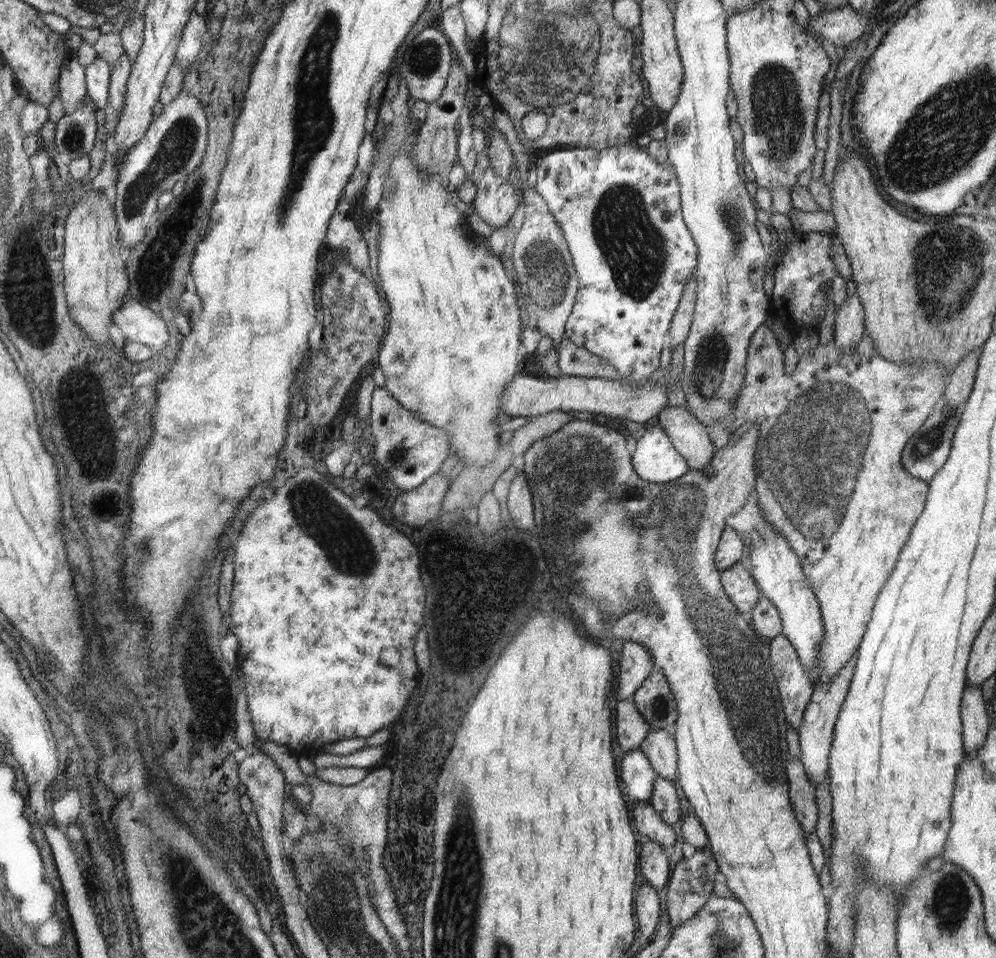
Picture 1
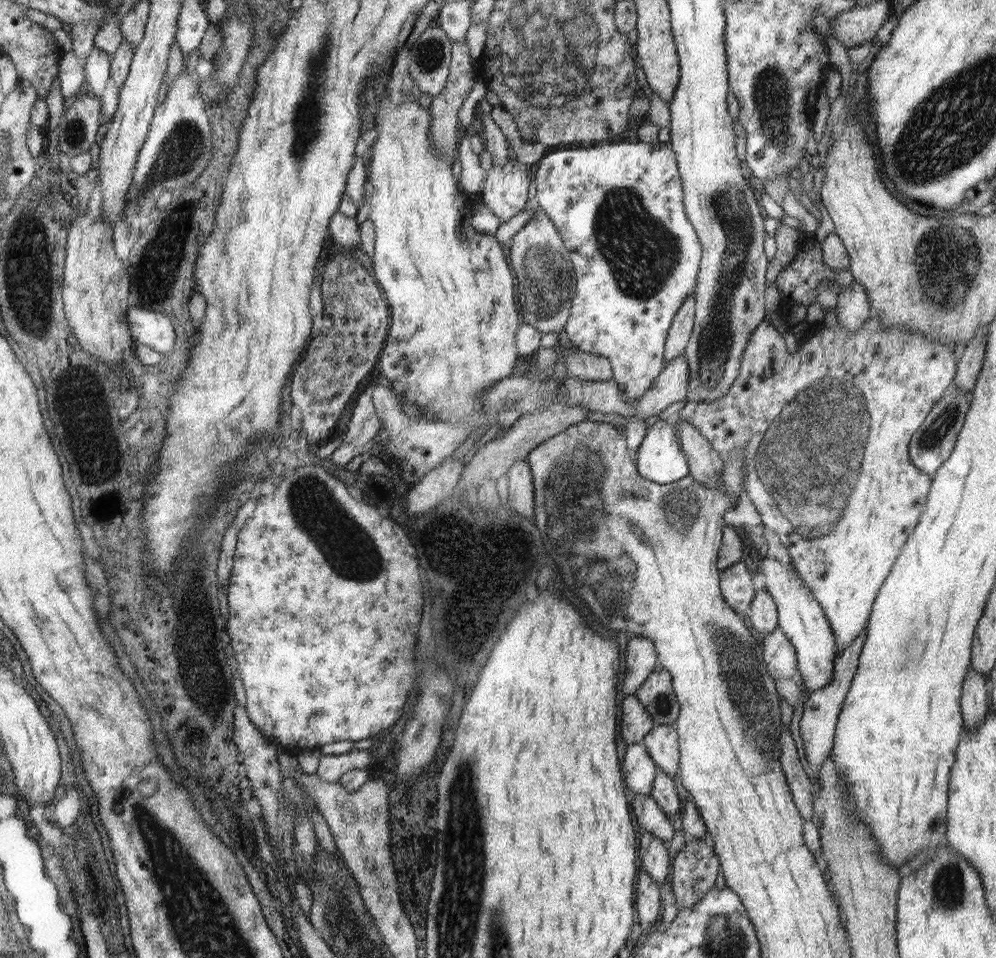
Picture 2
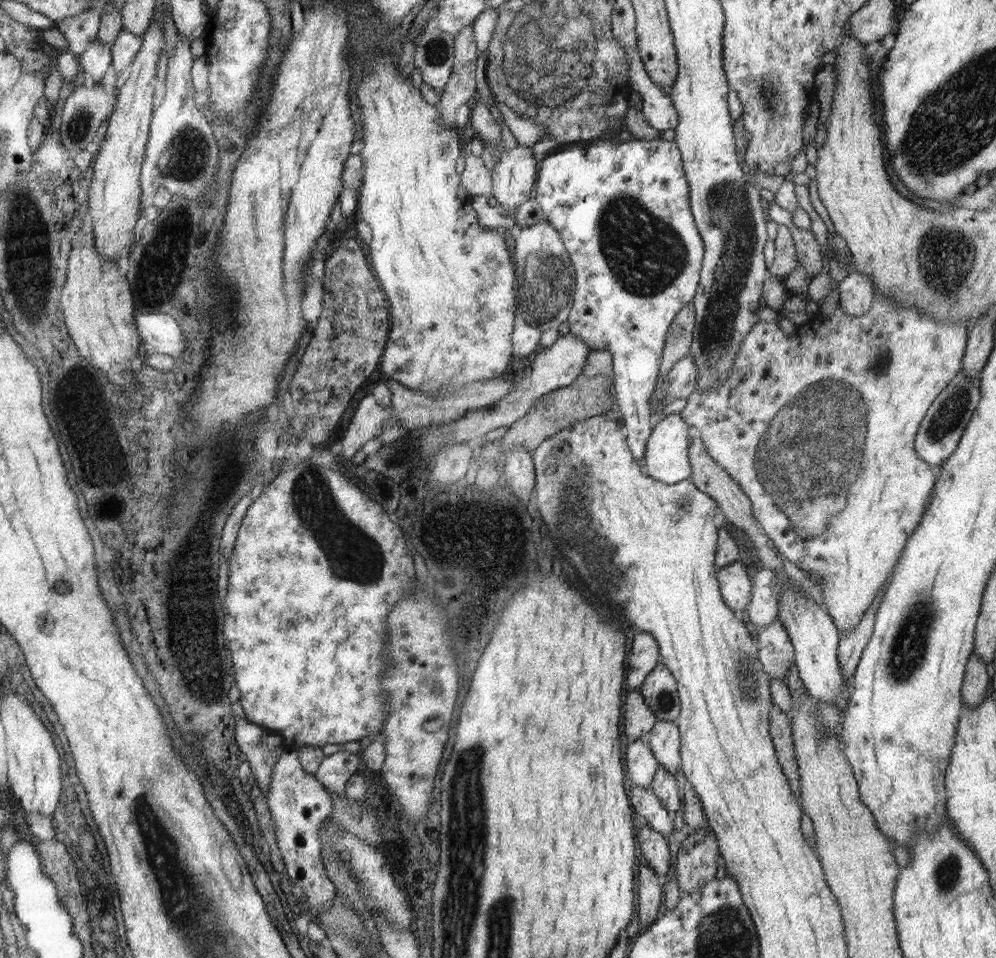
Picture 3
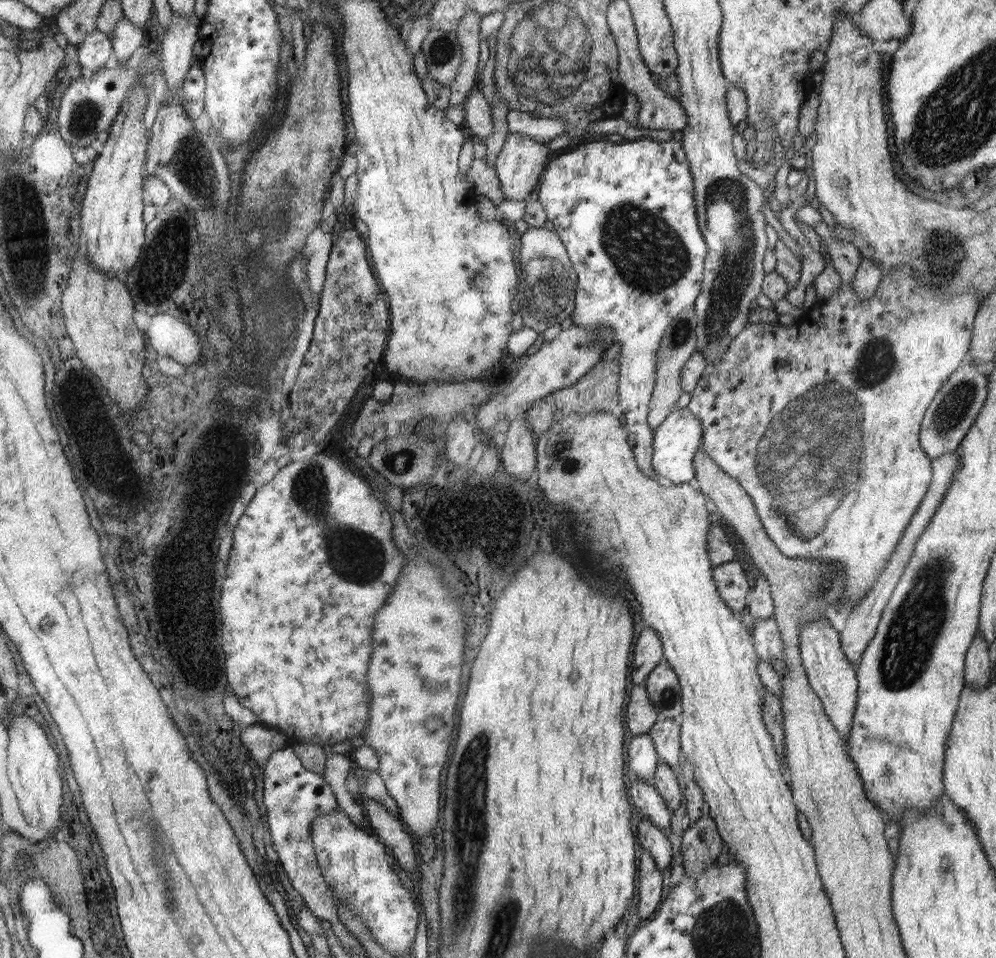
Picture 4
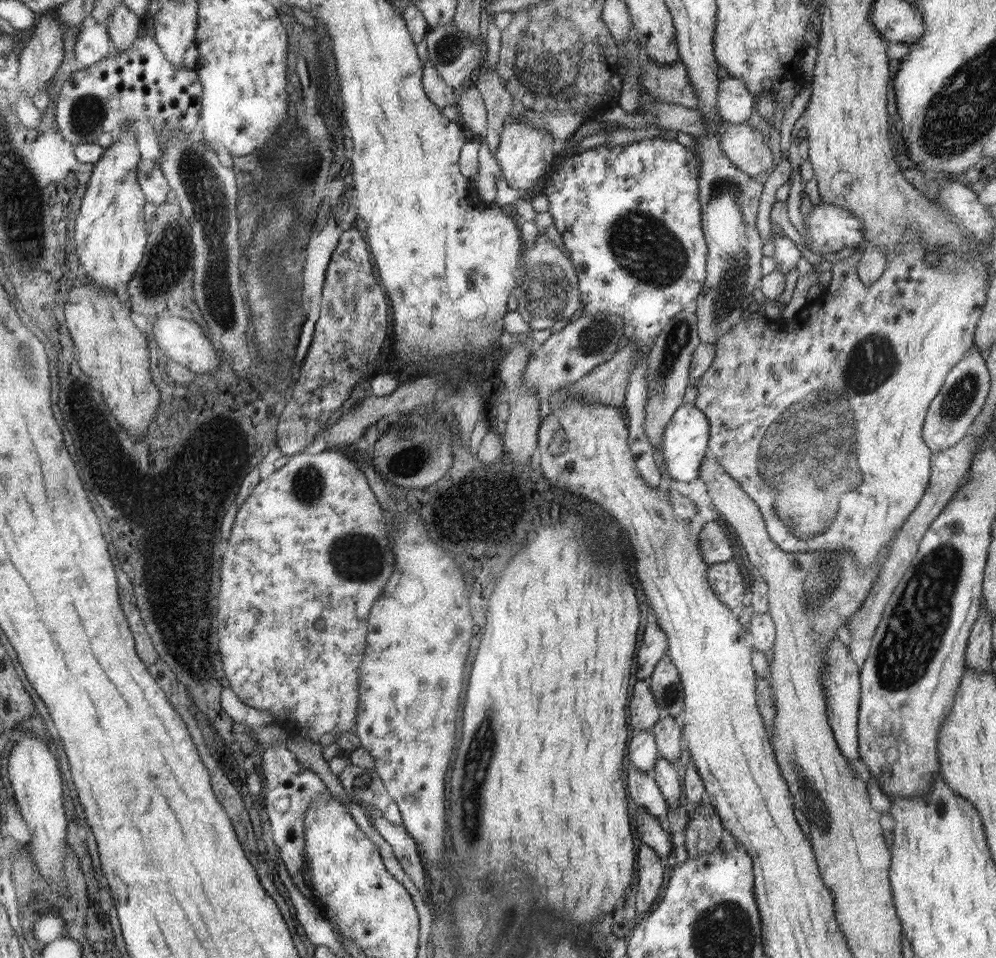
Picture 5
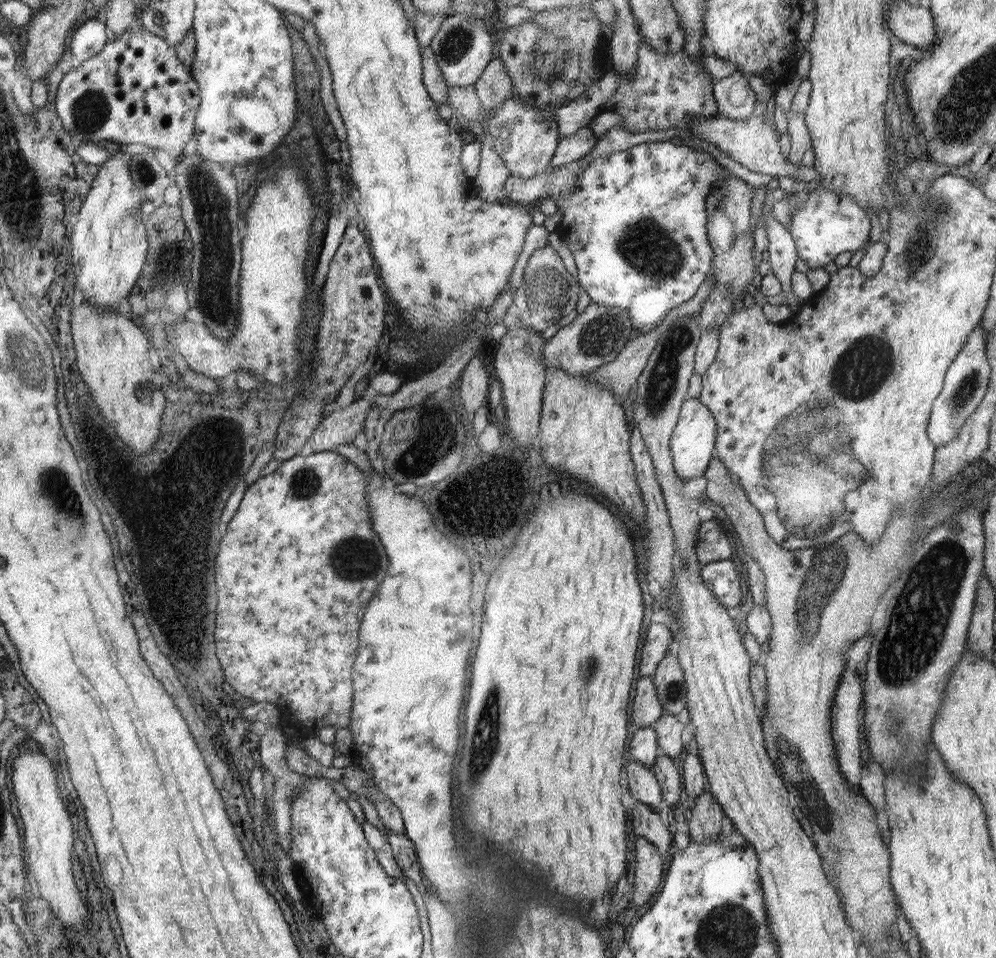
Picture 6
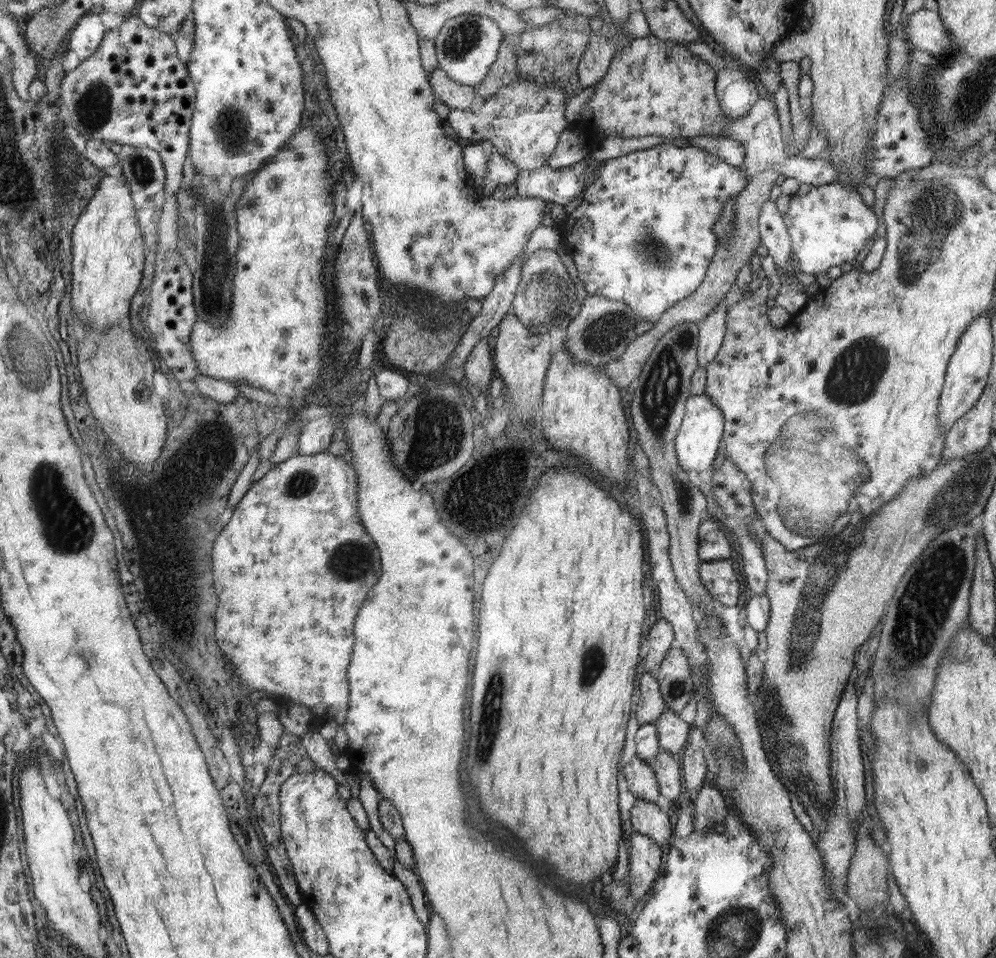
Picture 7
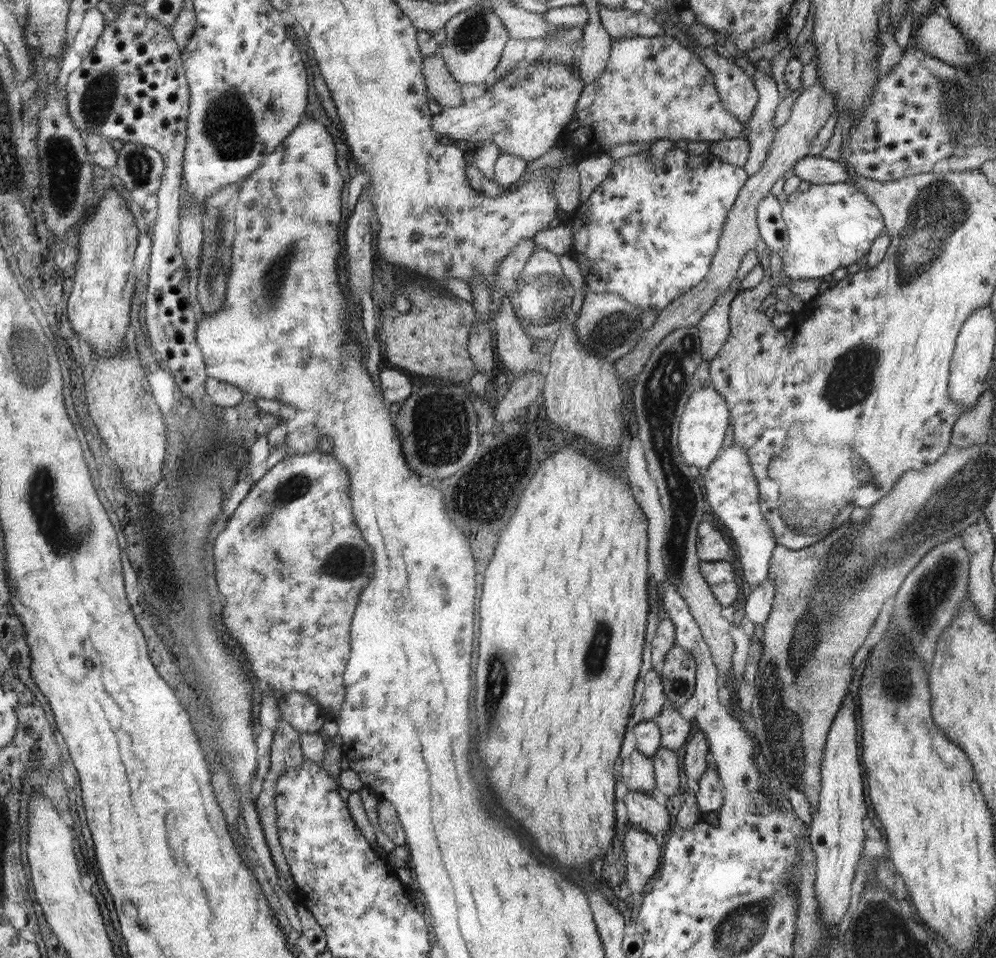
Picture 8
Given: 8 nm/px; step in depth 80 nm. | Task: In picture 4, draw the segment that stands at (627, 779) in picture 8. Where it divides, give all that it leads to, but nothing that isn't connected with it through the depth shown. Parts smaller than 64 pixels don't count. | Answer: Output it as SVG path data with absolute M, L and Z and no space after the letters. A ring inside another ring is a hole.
M632 777L628 780L630 796L634 803L634 807L642 812L644 816L649 818L649 821L654 825L664 830L670 826L670 810L666 806L665 800L661 793L654 788L652 781L640 780L637 777Z

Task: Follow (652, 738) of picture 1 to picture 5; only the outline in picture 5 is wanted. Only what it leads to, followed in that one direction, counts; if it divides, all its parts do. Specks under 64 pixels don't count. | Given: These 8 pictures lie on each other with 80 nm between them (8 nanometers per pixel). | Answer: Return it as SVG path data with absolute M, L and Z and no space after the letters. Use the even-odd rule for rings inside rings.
M662 715L659 721L651 728L657 741L660 758L665 758L671 763L680 760L682 752L682 740L680 740L680 722L676 724L676 718L670 715Z

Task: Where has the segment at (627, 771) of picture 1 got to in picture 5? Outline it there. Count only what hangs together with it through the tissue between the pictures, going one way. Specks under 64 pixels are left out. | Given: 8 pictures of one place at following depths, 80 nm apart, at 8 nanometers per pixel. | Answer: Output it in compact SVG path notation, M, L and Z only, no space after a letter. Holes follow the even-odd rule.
M650 731L636 732L629 742L629 759L631 766L636 766L642 772L652 773L660 758L657 741L654 733Z

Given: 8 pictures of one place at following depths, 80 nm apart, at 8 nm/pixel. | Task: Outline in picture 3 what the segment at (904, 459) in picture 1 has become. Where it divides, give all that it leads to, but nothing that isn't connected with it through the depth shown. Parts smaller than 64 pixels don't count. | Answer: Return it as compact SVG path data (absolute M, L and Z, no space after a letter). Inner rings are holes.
M963 372L956 375L938 395L922 420L914 441L914 450L926 464L939 468L954 452L980 399L979 379L969 378Z

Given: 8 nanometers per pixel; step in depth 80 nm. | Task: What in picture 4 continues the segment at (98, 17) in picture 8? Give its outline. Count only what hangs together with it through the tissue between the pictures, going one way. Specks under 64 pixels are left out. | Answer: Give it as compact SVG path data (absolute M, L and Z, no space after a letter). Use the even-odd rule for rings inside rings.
M96 29L84 38L77 50L78 64L90 72L96 72L106 67L110 54L112 54L110 37Z

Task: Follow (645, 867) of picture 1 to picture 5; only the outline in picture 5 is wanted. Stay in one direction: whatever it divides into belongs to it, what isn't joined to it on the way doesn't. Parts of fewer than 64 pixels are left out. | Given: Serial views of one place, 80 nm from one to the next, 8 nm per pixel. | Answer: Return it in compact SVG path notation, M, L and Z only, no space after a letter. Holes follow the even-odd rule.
M638 806L636 810L638 814L634 818L634 834L644 844L654 848L658 856L665 858L672 850L670 844L670 834L662 830L662 826L658 824L658 819L652 813Z

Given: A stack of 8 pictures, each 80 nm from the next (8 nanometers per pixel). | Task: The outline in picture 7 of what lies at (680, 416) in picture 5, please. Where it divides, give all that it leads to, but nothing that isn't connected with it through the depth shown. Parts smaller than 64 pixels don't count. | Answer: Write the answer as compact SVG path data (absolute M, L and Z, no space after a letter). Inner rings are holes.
M705 393L690 395L685 404L685 413L676 438L673 440L680 466L686 471L709 473L714 465L716 452L723 441L725 428L724 412L713 403L712 397Z

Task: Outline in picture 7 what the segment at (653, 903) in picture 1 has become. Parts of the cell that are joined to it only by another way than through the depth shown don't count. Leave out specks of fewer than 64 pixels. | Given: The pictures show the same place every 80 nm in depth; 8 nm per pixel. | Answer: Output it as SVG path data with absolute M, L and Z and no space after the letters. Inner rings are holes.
M632 831L630 835L629 863L630 888L634 898L644 898L654 880L659 878L662 866L662 848L656 846L657 841Z

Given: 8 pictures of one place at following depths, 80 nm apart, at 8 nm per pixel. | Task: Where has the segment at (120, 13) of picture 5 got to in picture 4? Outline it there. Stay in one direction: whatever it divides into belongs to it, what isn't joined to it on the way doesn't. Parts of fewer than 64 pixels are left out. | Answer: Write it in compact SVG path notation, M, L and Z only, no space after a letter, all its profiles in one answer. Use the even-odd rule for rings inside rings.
M125 16L116 23L110 41L118 66L126 64L137 48L146 45L142 29Z

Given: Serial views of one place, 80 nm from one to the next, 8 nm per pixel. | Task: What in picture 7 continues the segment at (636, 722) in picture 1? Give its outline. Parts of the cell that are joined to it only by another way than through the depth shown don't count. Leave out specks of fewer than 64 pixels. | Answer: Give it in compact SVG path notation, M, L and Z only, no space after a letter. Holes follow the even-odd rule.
M643 672L639 677L639 700L634 718L639 725L654 723L666 709L657 677L654 673Z

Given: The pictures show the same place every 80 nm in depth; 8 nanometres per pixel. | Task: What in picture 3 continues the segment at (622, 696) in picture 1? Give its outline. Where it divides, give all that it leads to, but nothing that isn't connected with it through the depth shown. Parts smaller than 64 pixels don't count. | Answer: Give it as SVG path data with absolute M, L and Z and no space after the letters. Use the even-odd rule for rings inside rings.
M637 632L630 644L629 689L639 690L660 660L656 639L649 632Z

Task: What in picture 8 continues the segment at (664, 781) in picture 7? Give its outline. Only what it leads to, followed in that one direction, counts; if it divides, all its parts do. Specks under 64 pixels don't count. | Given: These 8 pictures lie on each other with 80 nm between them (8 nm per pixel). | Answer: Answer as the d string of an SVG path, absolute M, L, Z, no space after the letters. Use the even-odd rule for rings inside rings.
M662 747L651 757L654 772L657 772L658 790L664 796L673 796L678 792L680 784L680 758L673 750Z

